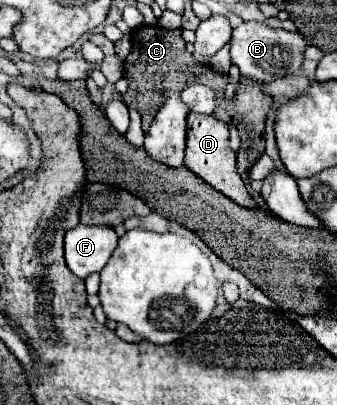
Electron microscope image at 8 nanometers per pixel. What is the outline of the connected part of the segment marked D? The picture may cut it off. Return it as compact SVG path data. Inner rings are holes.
M191 112L187 116L187 150L185 150L185 166L211 184L215 190L223 192L227 198L237 202L243 208L257 208L251 194L245 190L241 176L237 174L235 152L229 148L229 128L225 122L215 116L205 116L199 112Z

